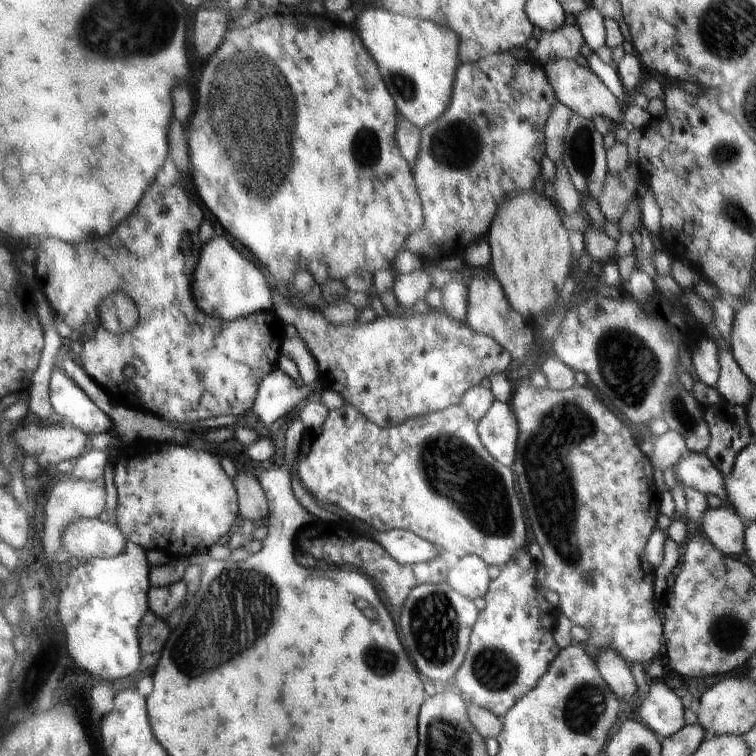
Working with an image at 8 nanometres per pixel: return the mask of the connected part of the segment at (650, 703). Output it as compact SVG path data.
M649 680L648 690L644 696L639 696L637 700L637 709L635 715L637 718L644 722L644 724L657 734L660 740L667 739L672 736L672 733L678 732L684 728L684 705L682 705L682 699L677 692L673 691L666 683L660 680Z

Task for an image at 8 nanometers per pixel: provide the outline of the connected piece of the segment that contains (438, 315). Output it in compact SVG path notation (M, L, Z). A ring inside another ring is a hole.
M290 304L276 306L278 316L290 323L296 330L306 348L317 364L317 380L324 390L330 388L340 392L346 403L356 406L358 410L380 428L396 426L406 419L436 412L443 408L458 405L462 395L473 386L480 384L494 371L506 370L512 361L494 339L474 332L466 322L452 320L440 309L424 314L406 315L383 314L366 324L358 320L336 325L326 320L321 311L311 307L295 307Z

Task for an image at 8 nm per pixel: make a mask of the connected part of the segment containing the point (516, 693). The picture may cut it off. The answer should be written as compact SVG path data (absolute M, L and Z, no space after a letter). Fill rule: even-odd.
M524 547L517 552L506 564L503 564L499 575L491 579L488 592L483 596L486 601L484 609L479 611L477 621L472 627L468 652L462 666L455 672L454 680L458 690L476 706L487 708L498 718L501 718L520 700L530 692L535 684L544 676L553 660L558 656L559 646L553 634L556 628L560 610L551 605L545 597L546 590L541 583L542 572L546 568L537 563Z

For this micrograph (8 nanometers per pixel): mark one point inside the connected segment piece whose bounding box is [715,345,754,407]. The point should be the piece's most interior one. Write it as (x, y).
(733, 385)

